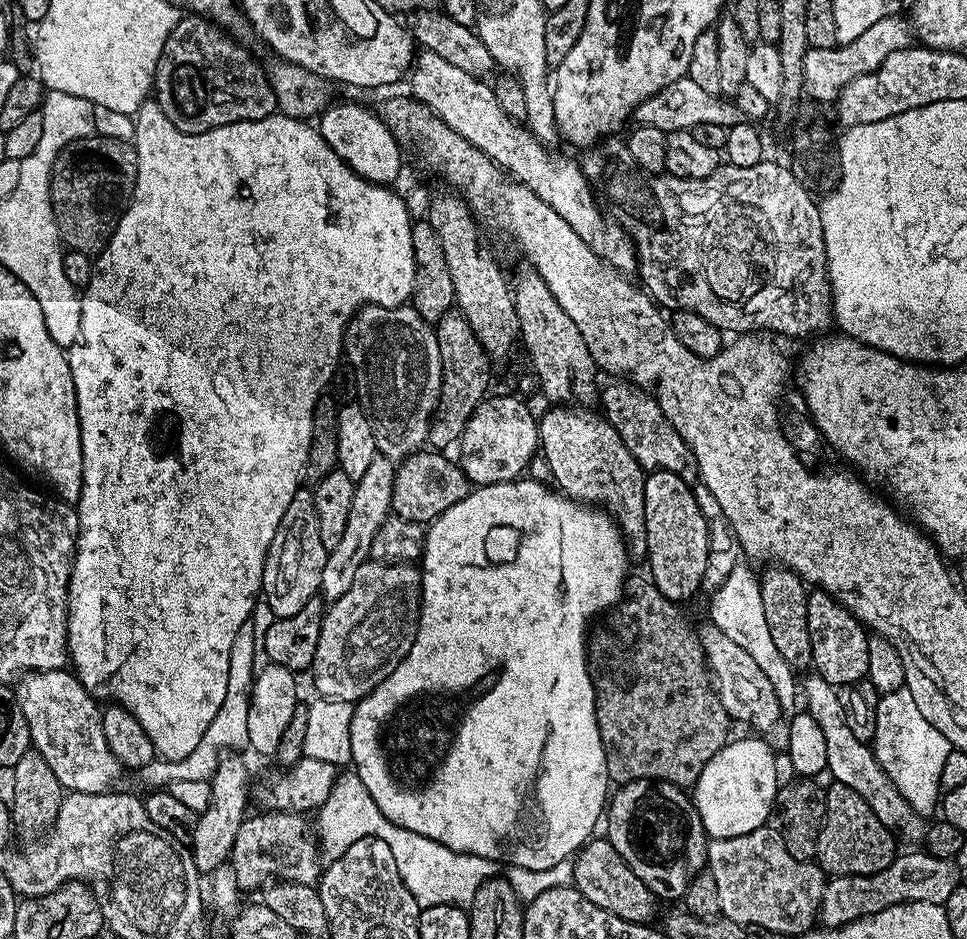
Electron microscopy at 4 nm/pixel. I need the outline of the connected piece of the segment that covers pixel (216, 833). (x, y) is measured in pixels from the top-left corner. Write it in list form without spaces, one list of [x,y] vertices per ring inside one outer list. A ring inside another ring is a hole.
[[[237,751],[226,752],[220,756],[215,774],[209,781],[211,800],[207,807],[197,817],[195,829],[190,837],[190,847],[194,858],[195,868],[202,874],[211,874],[223,867],[231,857],[234,838],[246,819],[248,810],[248,782],[250,776],[243,760],[243,755]]]

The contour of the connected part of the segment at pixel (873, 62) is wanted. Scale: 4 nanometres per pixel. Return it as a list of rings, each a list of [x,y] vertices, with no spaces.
[[[895,14],[881,16],[874,26],[862,30],[854,40],[844,44],[826,48],[809,47],[806,50],[806,58],[802,62],[802,78],[804,79],[804,96],[812,100],[835,101],[842,89],[854,78],[862,74],[870,74],[886,62],[886,58],[894,51],[900,51],[913,43],[914,33],[909,21]]]

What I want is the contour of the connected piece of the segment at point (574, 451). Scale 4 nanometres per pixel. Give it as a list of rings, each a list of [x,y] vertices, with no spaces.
[[[552,406],[545,416],[539,417],[540,446],[542,460],[548,463],[548,472],[552,475],[551,483],[563,495],[569,496],[571,500],[577,501],[585,506],[599,506],[607,512],[616,525],[620,527],[620,534],[624,537],[624,543],[628,549],[629,557],[643,557],[648,550],[646,542],[646,514],[644,513],[644,478],[645,469],[626,450],[626,446],[620,441],[616,428],[610,426],[599,411],[588,412],[584,406]]]

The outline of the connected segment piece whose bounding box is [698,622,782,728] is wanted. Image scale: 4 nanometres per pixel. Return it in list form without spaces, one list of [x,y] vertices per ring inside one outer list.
[[[711,622],[699,625],[700,645],[704,648],[704,659],[714,681],[714,687],[722,706],[733,721],[741,720],[752,728],[772,728],[780,720],[782,709],[774,686],[750,655],[737,643],[722,634],[722,630]]]

